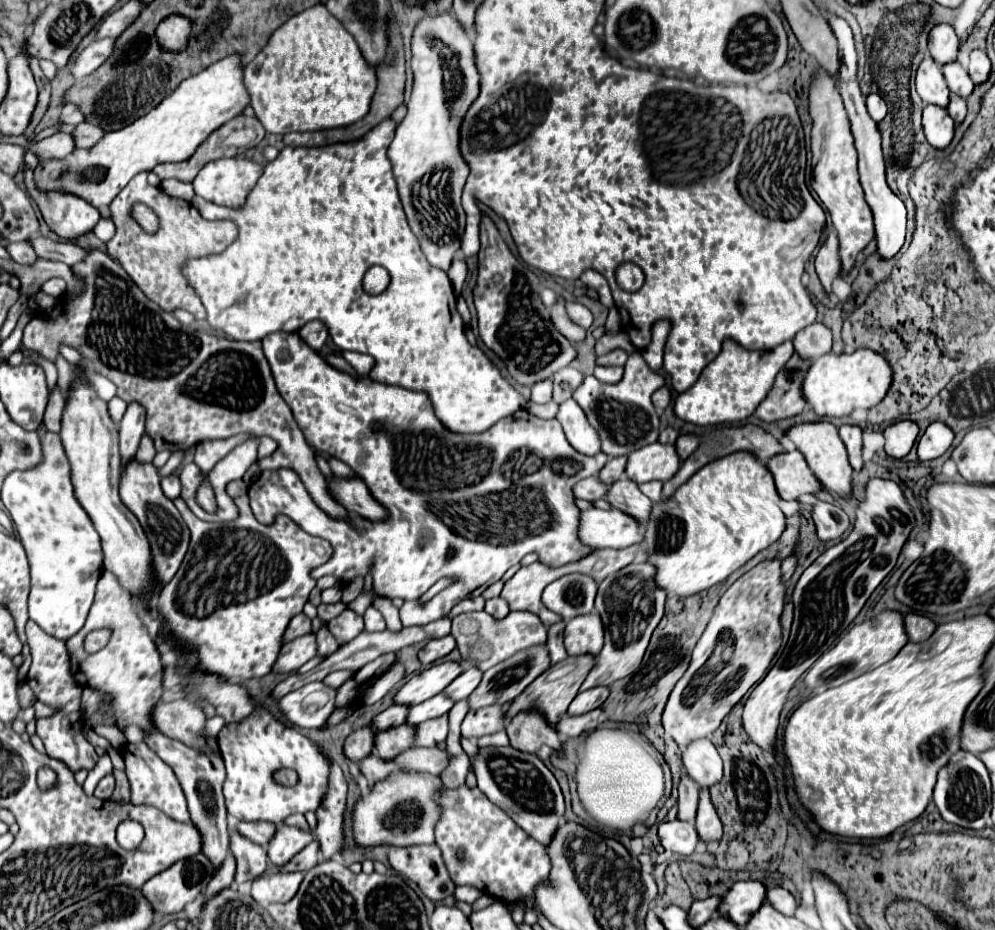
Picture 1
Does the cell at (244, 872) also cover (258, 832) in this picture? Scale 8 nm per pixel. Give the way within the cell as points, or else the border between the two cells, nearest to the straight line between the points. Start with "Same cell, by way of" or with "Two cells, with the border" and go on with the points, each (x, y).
Two cells, with the border (233, 829), (239, 831), (242, 835), (244, 835), (244, 837), (251, 839), (254, 843), (257, 843), (258, 845), (267, 848)

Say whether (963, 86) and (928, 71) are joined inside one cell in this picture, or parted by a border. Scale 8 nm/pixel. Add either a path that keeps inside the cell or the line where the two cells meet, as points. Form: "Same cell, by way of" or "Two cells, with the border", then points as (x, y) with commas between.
Two cells, with the border (942, 67), (944, 77), (948, 89), (951, 91), (951, 94)

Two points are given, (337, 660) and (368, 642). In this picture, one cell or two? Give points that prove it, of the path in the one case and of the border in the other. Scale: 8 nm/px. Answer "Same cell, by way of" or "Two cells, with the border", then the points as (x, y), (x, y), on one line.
Same cell, by way of (340, 657)

